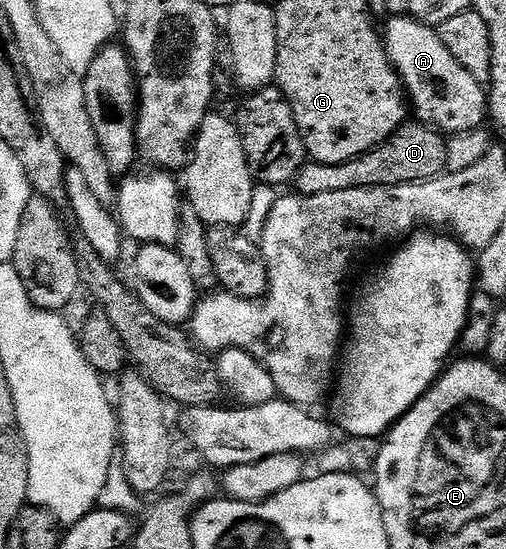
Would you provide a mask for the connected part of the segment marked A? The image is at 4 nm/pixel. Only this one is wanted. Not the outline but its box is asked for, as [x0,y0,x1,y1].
[384,16,488,136]

